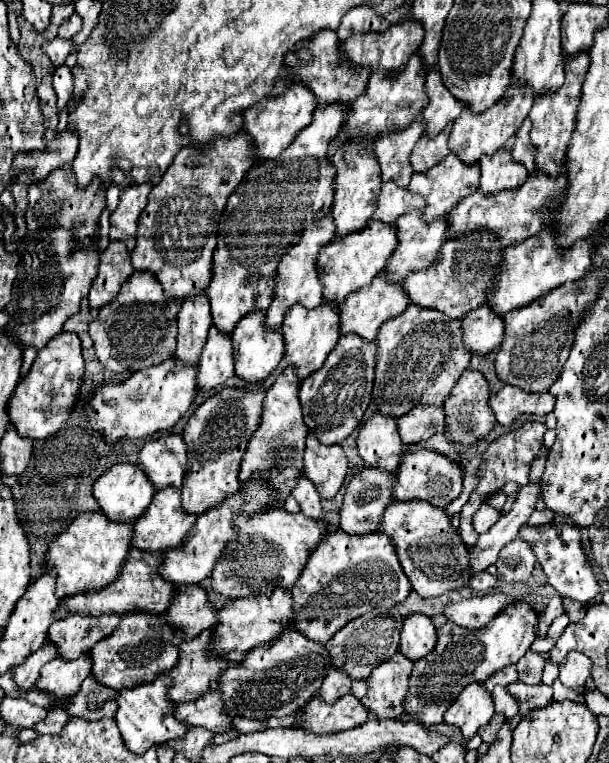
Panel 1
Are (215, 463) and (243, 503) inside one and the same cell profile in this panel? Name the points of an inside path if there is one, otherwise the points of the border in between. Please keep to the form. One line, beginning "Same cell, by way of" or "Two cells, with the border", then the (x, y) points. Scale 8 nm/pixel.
Two cells, with the border (198, 515), (207, 512), (214, 506), (220, 505), (220, 502), (223, 502), (224, 498), (231, 496), (233, 493), (236, 493), (236, 490), (242, 488)

